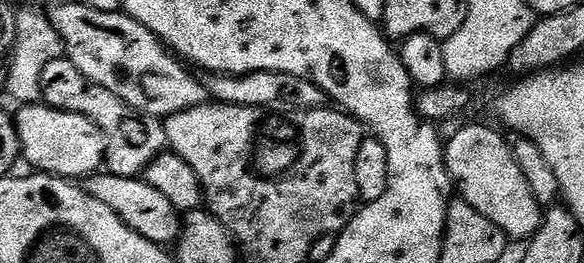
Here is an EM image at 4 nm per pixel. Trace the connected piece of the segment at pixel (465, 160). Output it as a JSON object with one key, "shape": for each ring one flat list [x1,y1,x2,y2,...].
{"shape":[[466,126,451,136,450,142,445,143,446,171,450,174,450,181,460,193,461,201,472,204,480,216,488,216,496,228,506,234,507,239,533,238,535,232,542,226,543,206,532,196,532,188,528,188,528,180,524,180,524,172,520,172,520,164,516,164,514,151,509,141,505,142,490,126]]}

